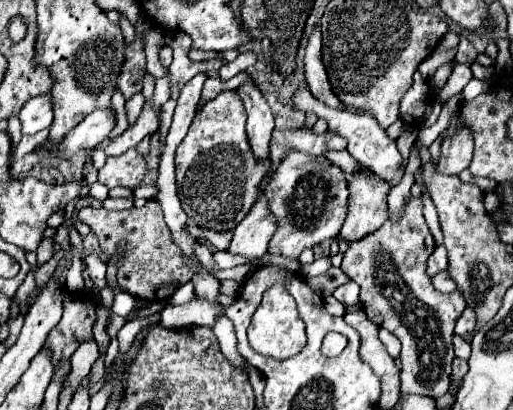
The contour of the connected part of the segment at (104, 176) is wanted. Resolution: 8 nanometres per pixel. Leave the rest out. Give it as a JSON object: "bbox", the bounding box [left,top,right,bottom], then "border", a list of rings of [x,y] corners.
{"bbox":[99,149,147,187],"border":[[[129,149],[119,157],[109,157],[105,167],[99,169],[99,183],[105,187],[137,187],[147,171],[145,159],[137,149]]]}

